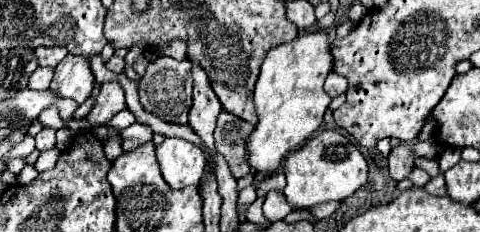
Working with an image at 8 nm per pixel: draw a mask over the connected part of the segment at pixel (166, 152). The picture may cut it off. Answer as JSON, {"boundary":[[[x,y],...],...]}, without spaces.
{"boundary":[[[166,137],[164,143],[156,147],[156,155],[162,169],[162,177],[172,189],[200,185],[200,177],[206,167],[206,157],[198,145],[176,137]]]}

